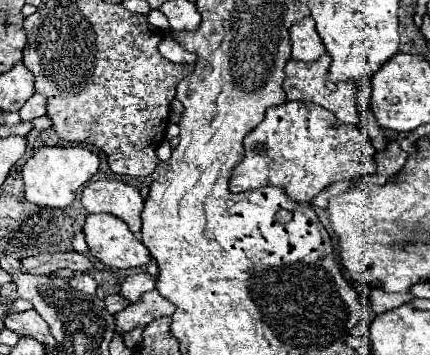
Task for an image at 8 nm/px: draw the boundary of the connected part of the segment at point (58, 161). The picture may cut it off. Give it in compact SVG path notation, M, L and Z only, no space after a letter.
M41 146L23 166L25 198L37 206L67 208L77 190L99 170L99 156L83 146Z

